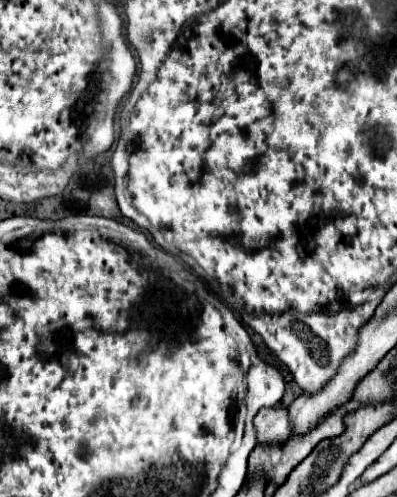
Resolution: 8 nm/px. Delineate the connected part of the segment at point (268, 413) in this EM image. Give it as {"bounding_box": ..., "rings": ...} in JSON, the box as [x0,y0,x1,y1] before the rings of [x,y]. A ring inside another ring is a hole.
{"bounding_box":[254,407,290,445],"rings":[[[270,407],[258,411],[254,417],[256,443],[258,445],[280,445],[286,443],[290,435],[290,419],[284,407]]]}

